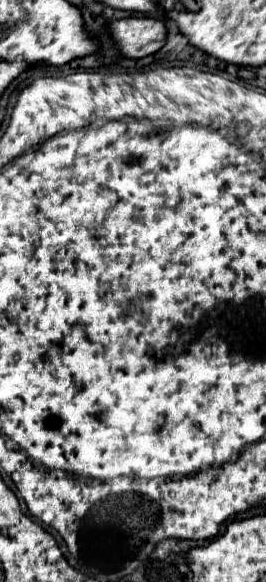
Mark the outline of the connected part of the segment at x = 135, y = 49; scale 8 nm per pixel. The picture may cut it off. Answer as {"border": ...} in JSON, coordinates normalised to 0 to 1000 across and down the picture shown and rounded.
{"border":[[[485,27],[417,41],[417,58],[477,100],[538,100],[620,79],[628,48],[613,34],[560,27]]]}

